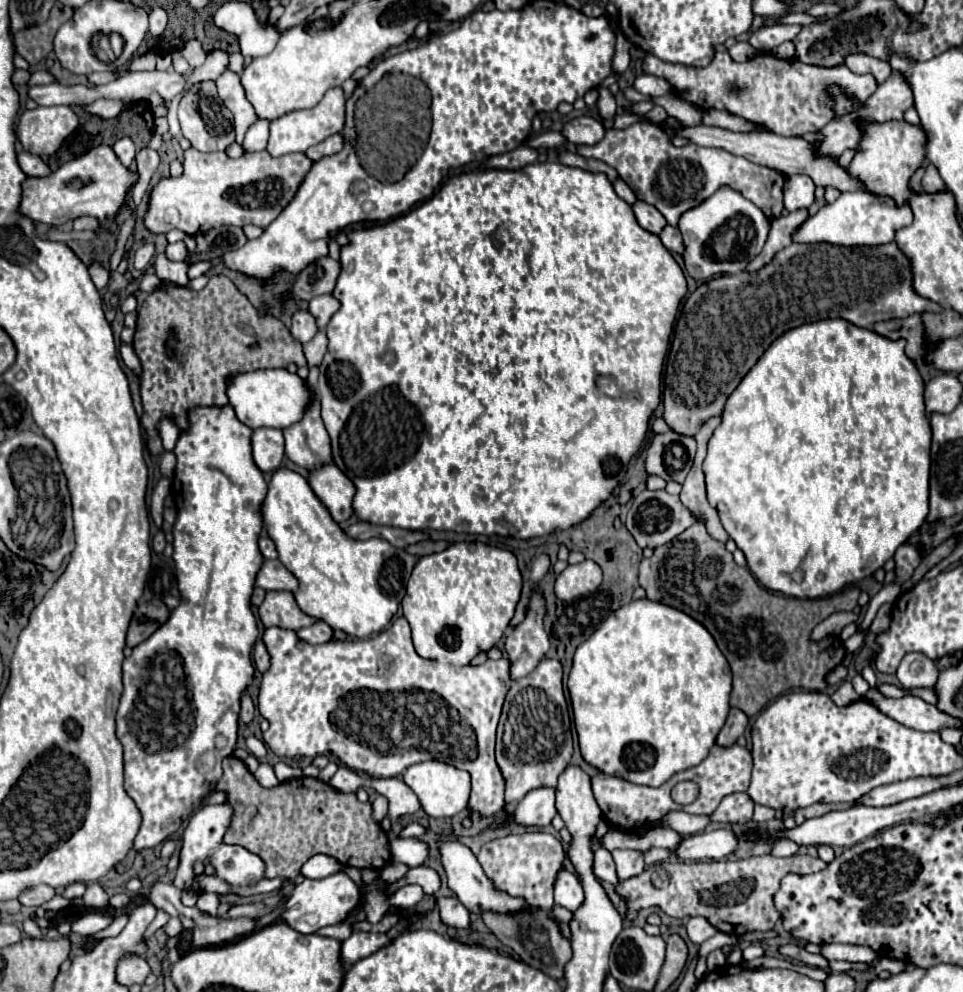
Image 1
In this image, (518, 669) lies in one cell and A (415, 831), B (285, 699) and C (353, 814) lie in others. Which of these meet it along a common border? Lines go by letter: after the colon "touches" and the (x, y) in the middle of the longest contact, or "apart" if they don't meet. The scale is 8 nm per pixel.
A: apart
B: touches (509, 668)
C: apart

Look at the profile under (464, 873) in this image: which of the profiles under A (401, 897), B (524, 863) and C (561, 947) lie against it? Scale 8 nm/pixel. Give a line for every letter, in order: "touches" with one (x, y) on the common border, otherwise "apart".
A: apart
B: touches (494, 887)
C: touches (502, 911)

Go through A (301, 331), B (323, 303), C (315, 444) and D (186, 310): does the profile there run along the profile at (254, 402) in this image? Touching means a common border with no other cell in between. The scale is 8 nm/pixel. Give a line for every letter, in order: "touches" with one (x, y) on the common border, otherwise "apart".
A: apart
B: apart
C: touches (302, 417)
D: touches (246, 373)

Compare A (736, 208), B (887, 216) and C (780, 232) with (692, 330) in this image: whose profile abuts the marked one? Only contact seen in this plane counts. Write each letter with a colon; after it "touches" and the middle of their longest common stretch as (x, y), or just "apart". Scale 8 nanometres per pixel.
A: touches (725, 274)
B: touches (843, 245)
C: touches (770, 259)

